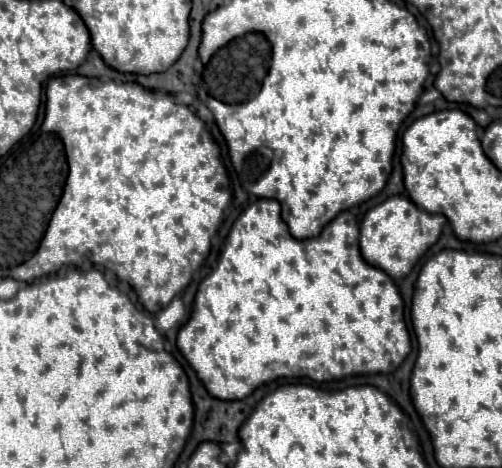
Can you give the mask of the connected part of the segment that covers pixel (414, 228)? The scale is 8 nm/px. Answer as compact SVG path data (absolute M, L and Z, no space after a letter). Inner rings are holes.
M393 196L365 214L359 230L361 256L367 264L387 272L391 278L403 278L413 270L417 260L437 242L443 224L443 216L419 210L405 196Z

